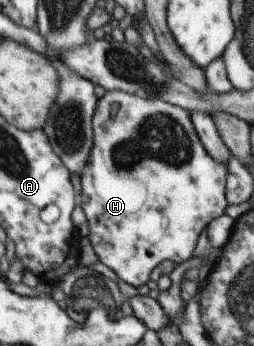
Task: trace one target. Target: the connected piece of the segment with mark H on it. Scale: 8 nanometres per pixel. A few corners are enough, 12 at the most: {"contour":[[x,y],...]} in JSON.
{"contour":[[106,91],[80,175],[99,261],[138,288],[226,214],[187,110]]}

